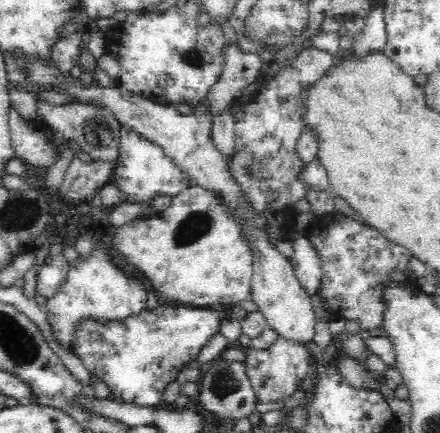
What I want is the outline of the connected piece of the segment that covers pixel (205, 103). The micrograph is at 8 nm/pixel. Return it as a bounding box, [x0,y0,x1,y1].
[22,61,315,344]

